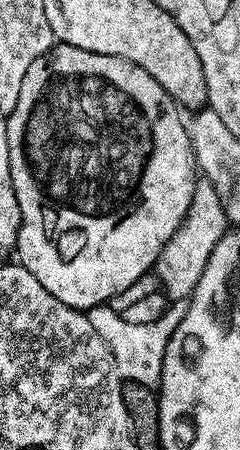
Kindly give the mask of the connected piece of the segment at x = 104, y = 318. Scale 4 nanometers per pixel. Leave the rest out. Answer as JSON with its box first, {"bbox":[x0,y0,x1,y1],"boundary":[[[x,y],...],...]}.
{"bbox":[86,300,187,389],"boundary":[[[172,300],[168,303],[163,316],[156,321],[146,323],[128,323],[121,312],[113,310],[107,304],[99,304],[96,308],[86,309],[89,322],[93,322],[93,330],[105,338],[105,346],[115,359],[115,369],[123,380],[141,382],[141,386],[158,389],[161,378],[161,362],[165,362],[165,346],[169,346],[169,338],[173,338],[173,330],[181,326],[181,318],[185,318],[187,300]]]}

